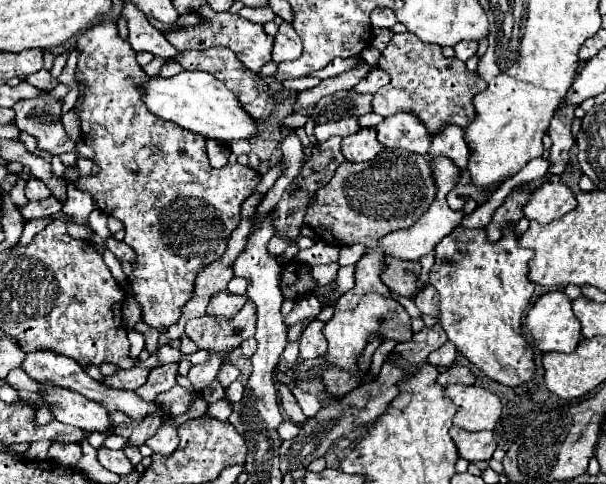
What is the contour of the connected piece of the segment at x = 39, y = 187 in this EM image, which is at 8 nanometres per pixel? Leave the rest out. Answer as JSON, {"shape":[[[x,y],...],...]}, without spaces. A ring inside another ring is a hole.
{"shape":[[[29,179],[27,185],[25,185],[25,197],[29,201],[41,201],[41,199],[47,199],[51,197],[51,191],[47,189],[47,185],[39,179]]]}

